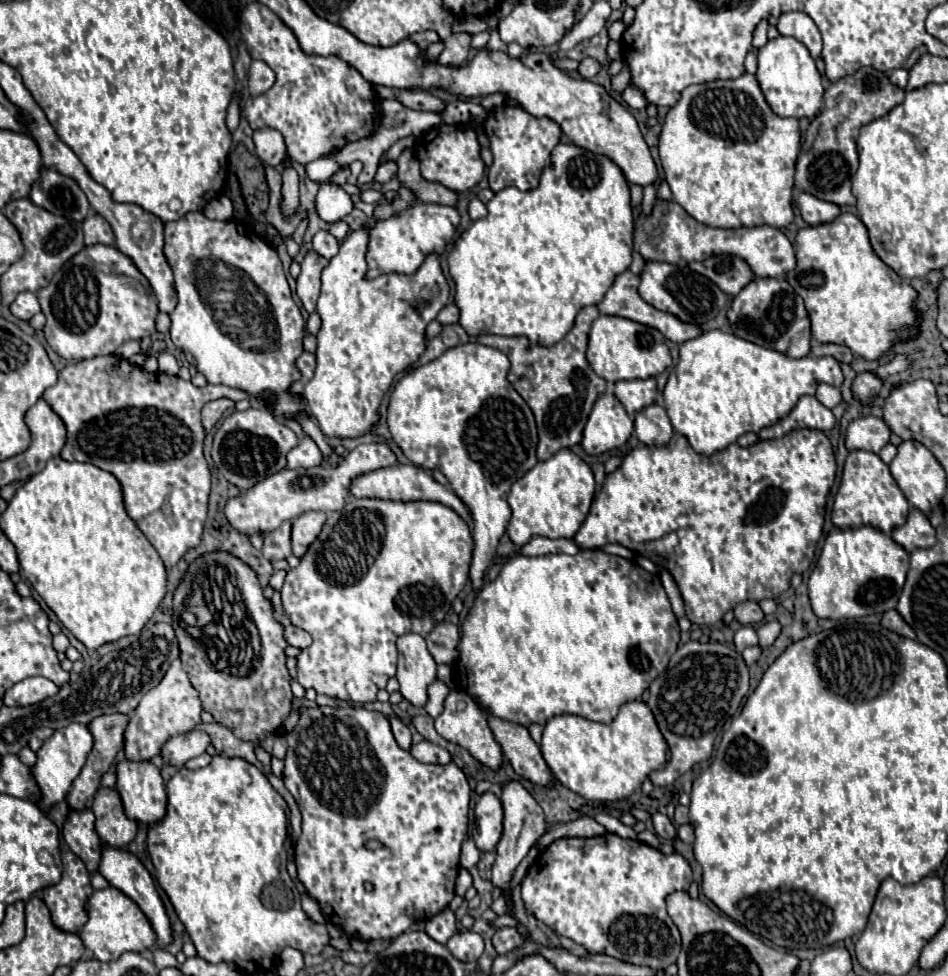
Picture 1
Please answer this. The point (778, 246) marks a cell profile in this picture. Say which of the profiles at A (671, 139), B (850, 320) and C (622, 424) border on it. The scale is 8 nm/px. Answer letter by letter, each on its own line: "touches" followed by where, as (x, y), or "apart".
A: touches (719, 227)
B: touches (795, 258)
C: apart

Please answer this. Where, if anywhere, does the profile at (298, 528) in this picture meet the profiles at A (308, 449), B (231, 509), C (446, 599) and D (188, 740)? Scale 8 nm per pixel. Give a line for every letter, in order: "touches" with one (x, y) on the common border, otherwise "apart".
A: apart
B: touches (309, 511)
C: touches (315, 537)
D: apart

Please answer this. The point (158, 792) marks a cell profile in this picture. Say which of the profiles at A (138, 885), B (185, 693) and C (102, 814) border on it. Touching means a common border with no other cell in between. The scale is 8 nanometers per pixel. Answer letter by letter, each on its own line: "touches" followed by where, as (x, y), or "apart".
A: apart
B: touches (136, 760)
C: touches (123, 806)

